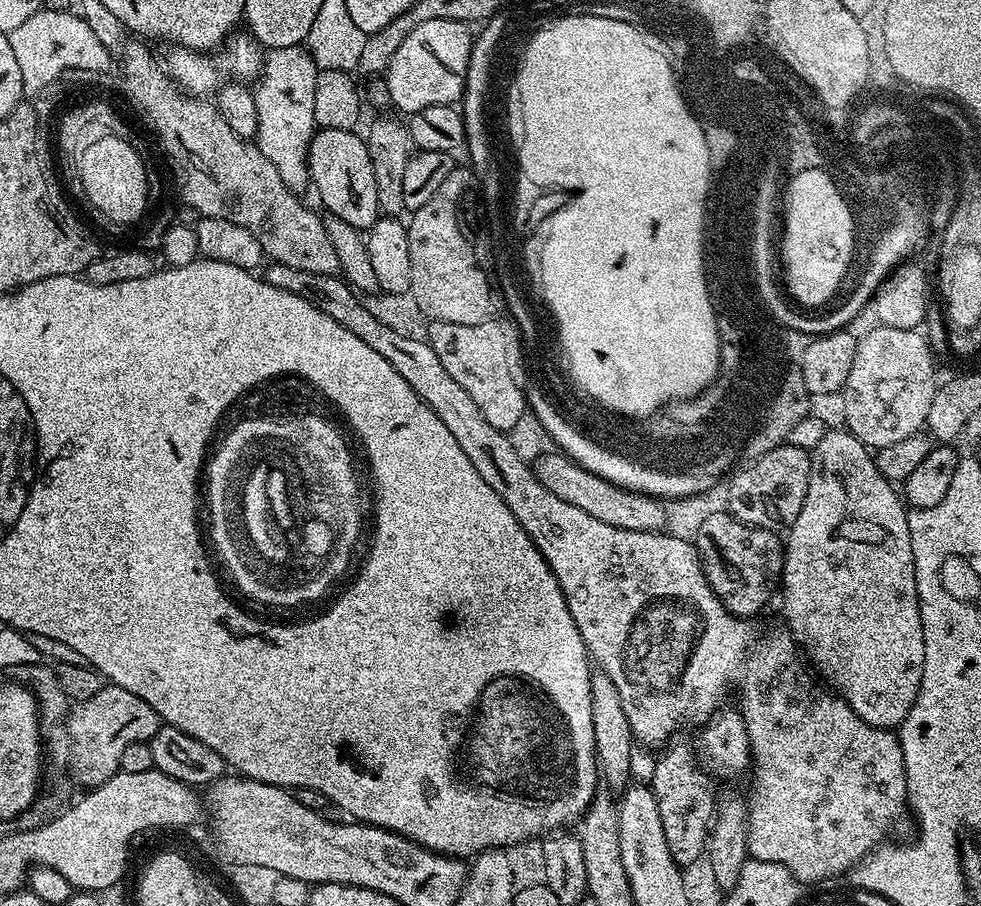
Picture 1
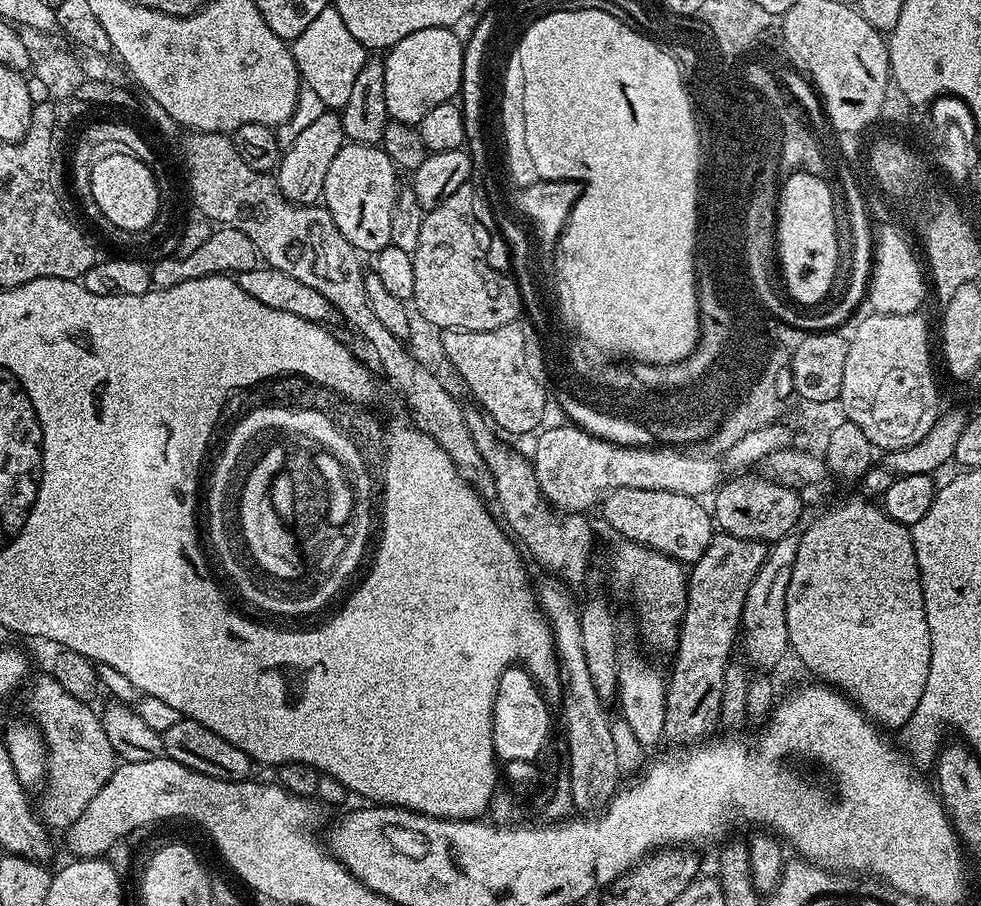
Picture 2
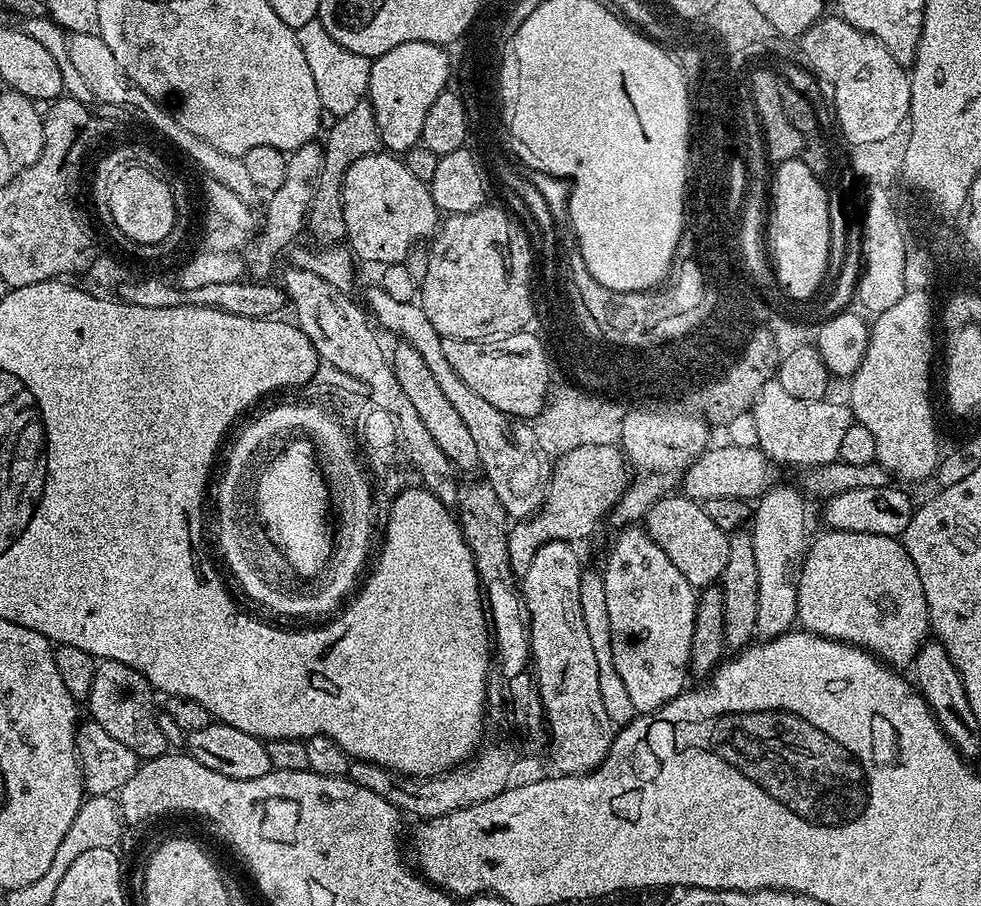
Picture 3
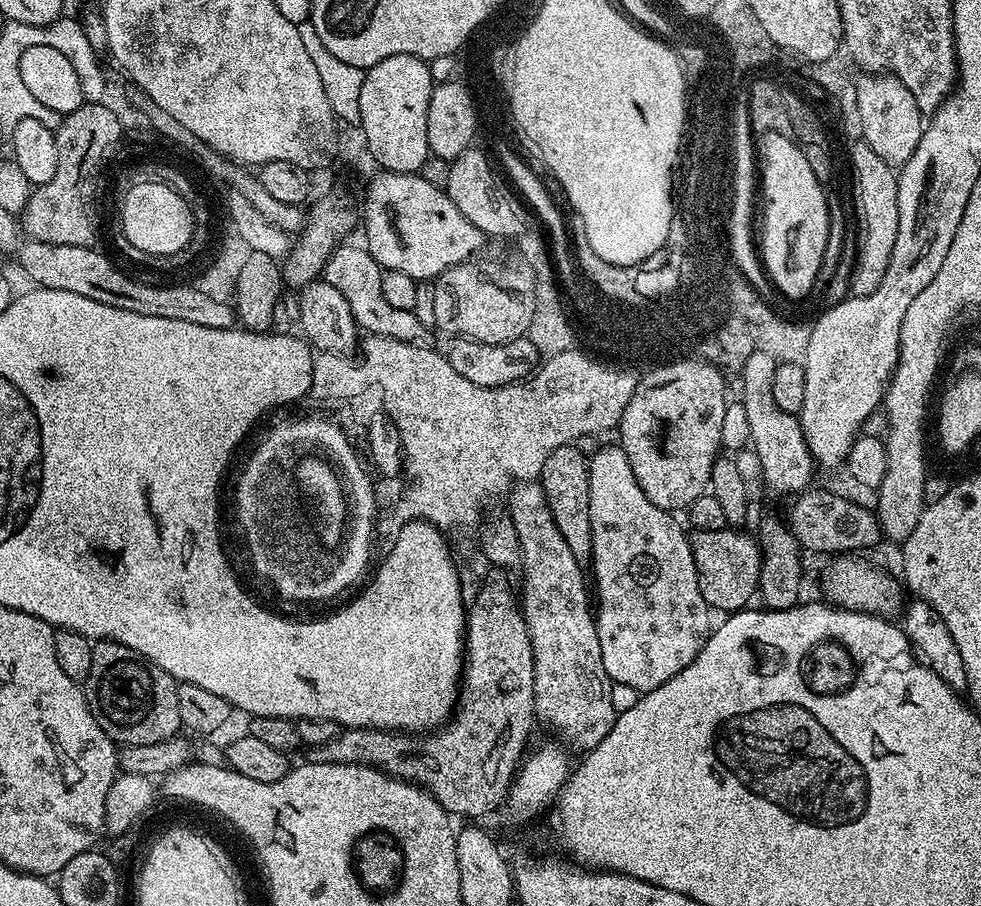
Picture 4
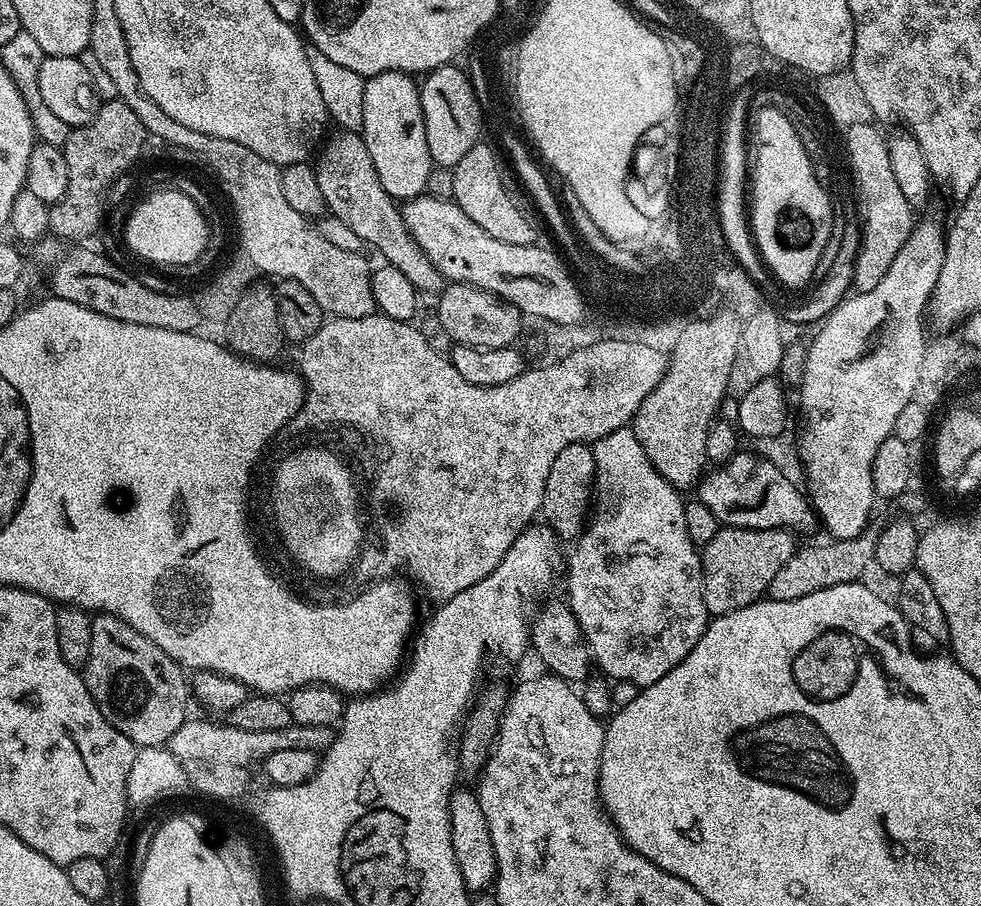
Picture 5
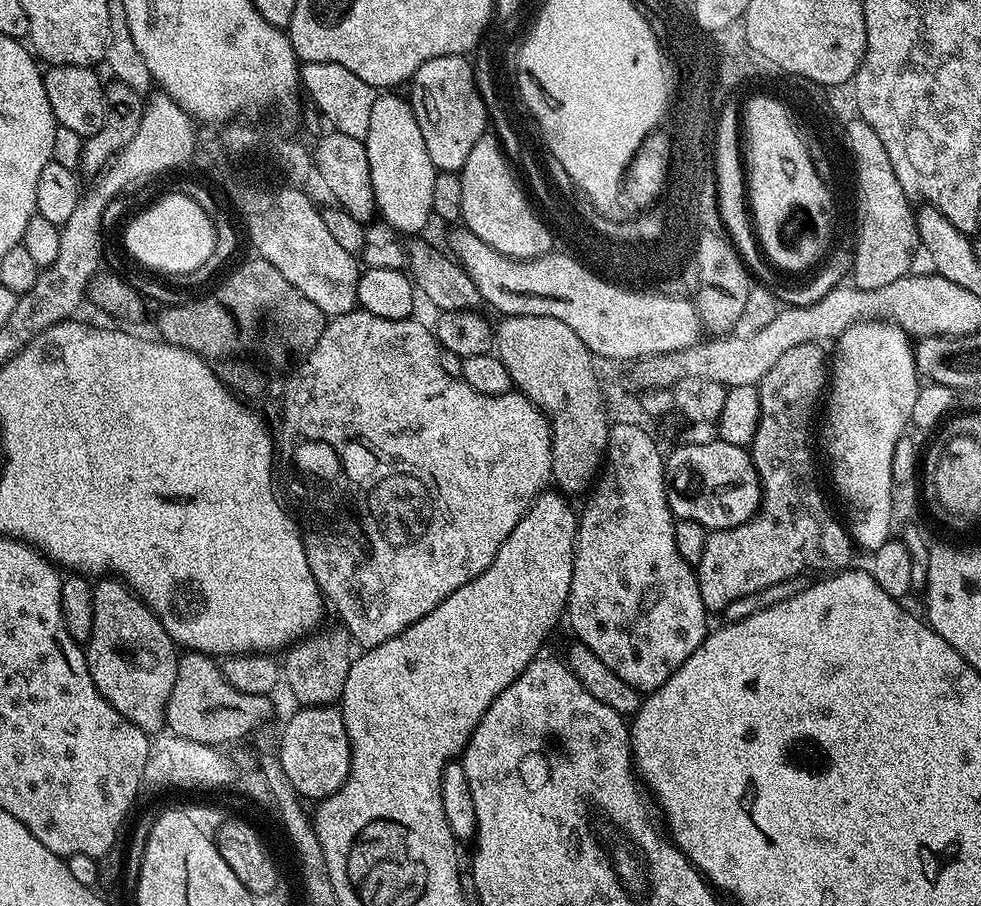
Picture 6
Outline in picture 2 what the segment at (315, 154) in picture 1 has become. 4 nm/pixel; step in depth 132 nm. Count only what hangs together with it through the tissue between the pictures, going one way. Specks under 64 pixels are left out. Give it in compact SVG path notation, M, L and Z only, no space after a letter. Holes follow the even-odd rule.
M345 142L334 154L330 171L326 174L326 186L322 197L323 207L334 218L334 226L342 230L346 242L361 254L375 254L391 244L390 218L394 214L396 195L402 181L398 177L396 163L375 144Z

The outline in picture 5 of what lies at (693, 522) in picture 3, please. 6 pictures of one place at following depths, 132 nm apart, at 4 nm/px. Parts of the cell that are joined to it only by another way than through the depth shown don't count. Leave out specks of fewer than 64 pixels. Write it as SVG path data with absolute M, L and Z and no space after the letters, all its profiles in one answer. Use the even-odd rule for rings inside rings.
M721 527L720 532L702 548L704 605L709 617L725 616L761 599L767 593L774 574L778 574L780 567L796 553L798 541L795 538L787 528Z

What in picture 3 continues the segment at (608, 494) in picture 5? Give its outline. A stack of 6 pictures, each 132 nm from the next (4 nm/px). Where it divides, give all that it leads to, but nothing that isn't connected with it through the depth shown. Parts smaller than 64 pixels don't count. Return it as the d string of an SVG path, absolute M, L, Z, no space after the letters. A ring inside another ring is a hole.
M628 526L612 544L612 553L608 556L608 565L602 568L606 586L606 610L610 610L610 642L614 670L622 678L626 691L630 693L630 702L638 714L656 714L681 692L690 677L690 646L694 638L694 618L696 617L697 589L682 578L682 570L666 558L662 546L658 546L648 537L640 526Z

